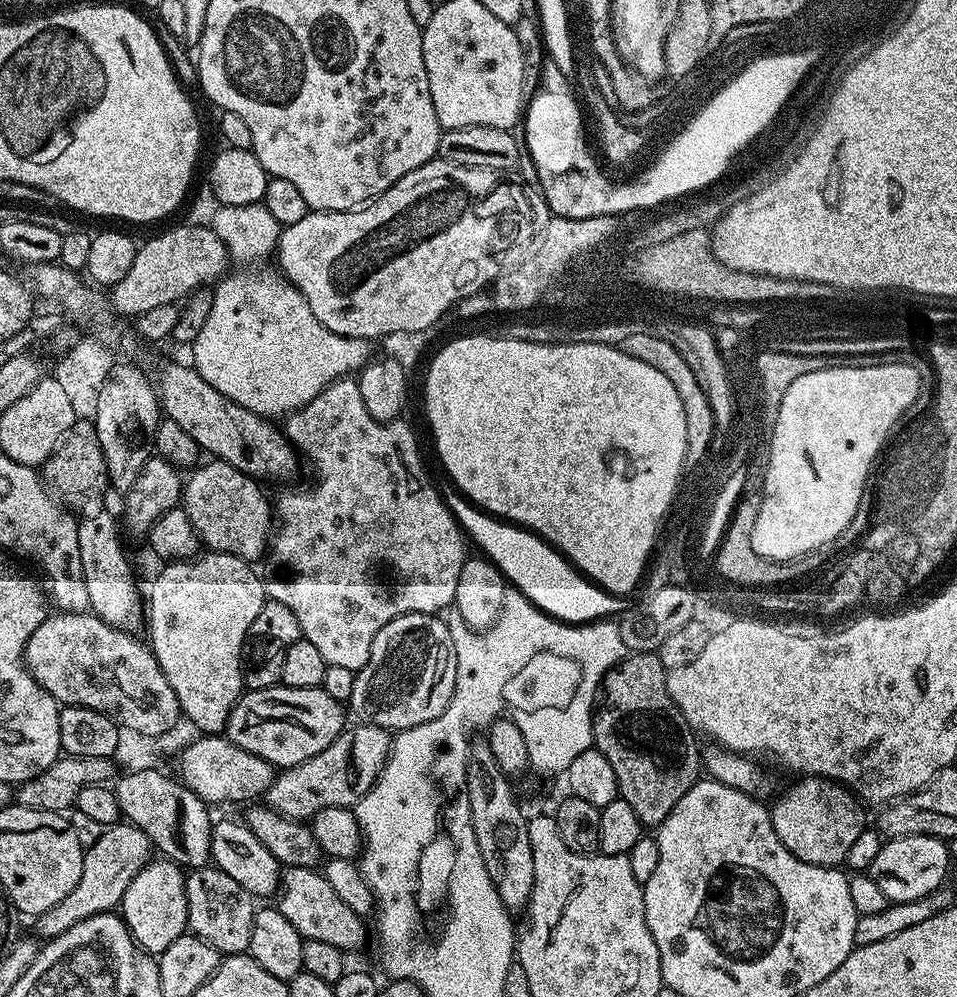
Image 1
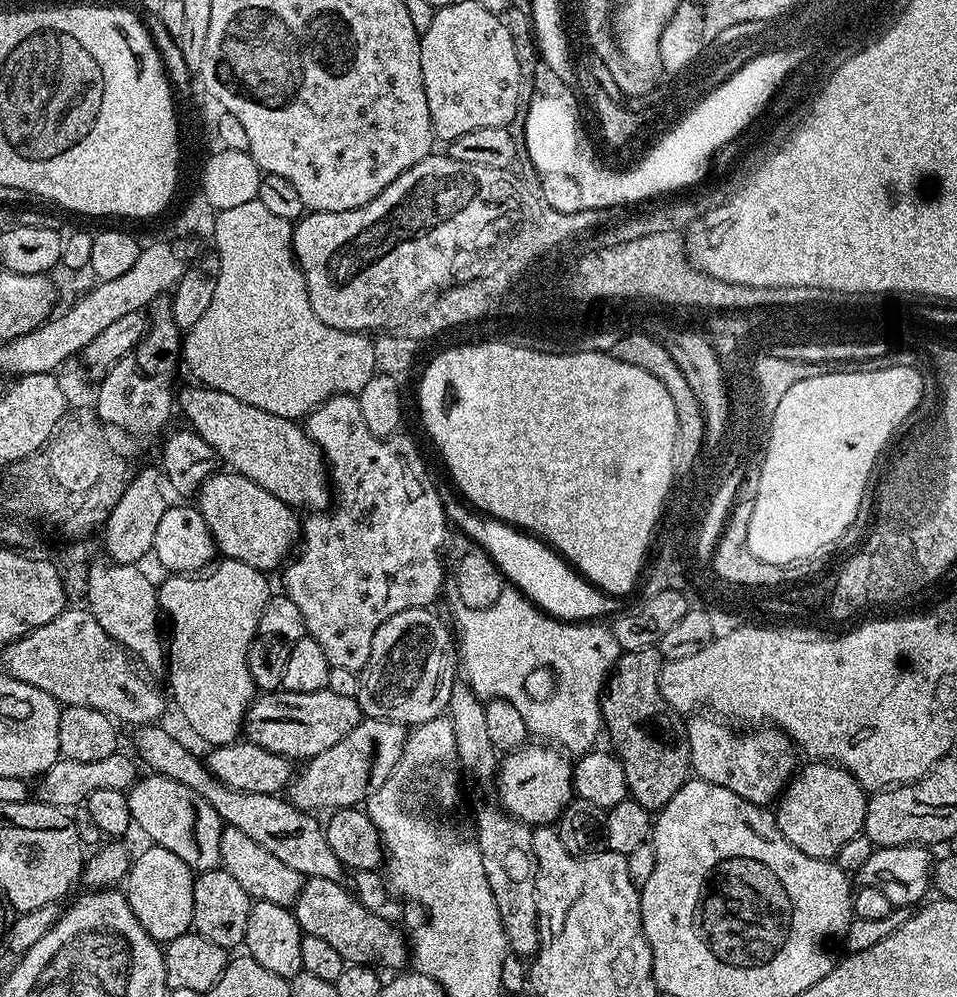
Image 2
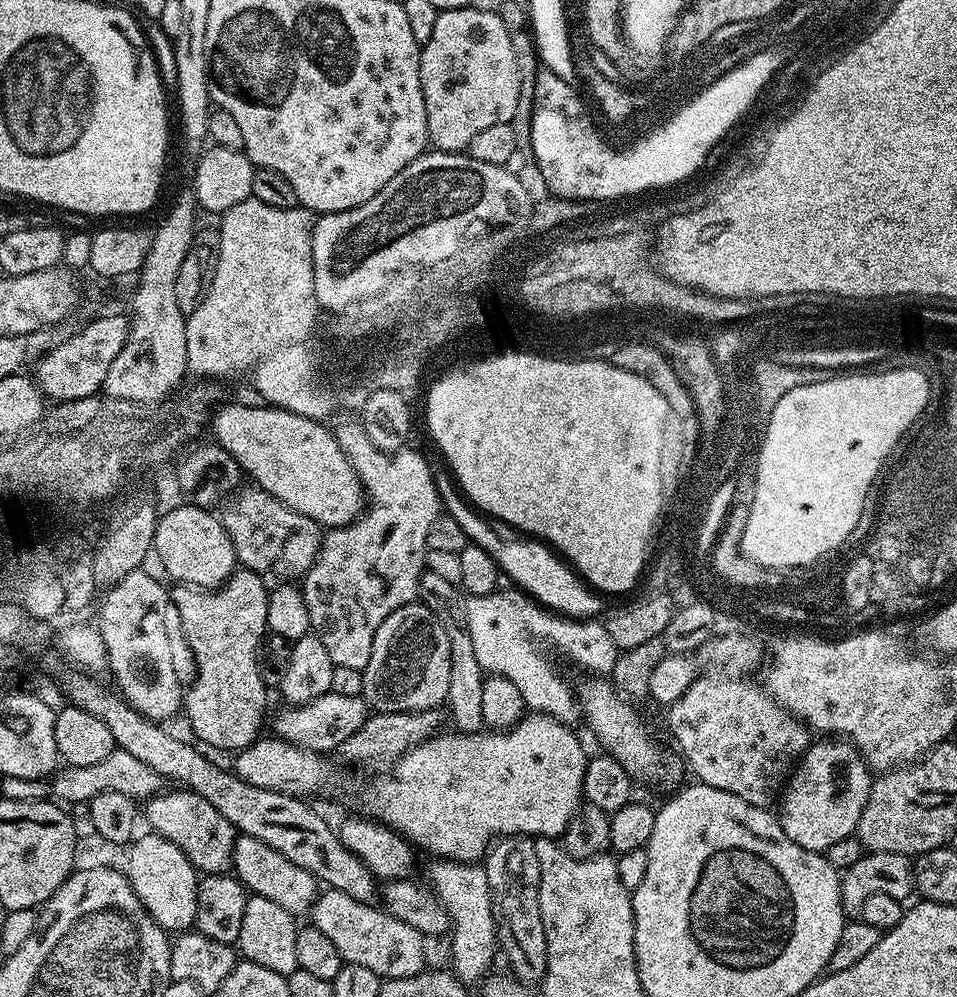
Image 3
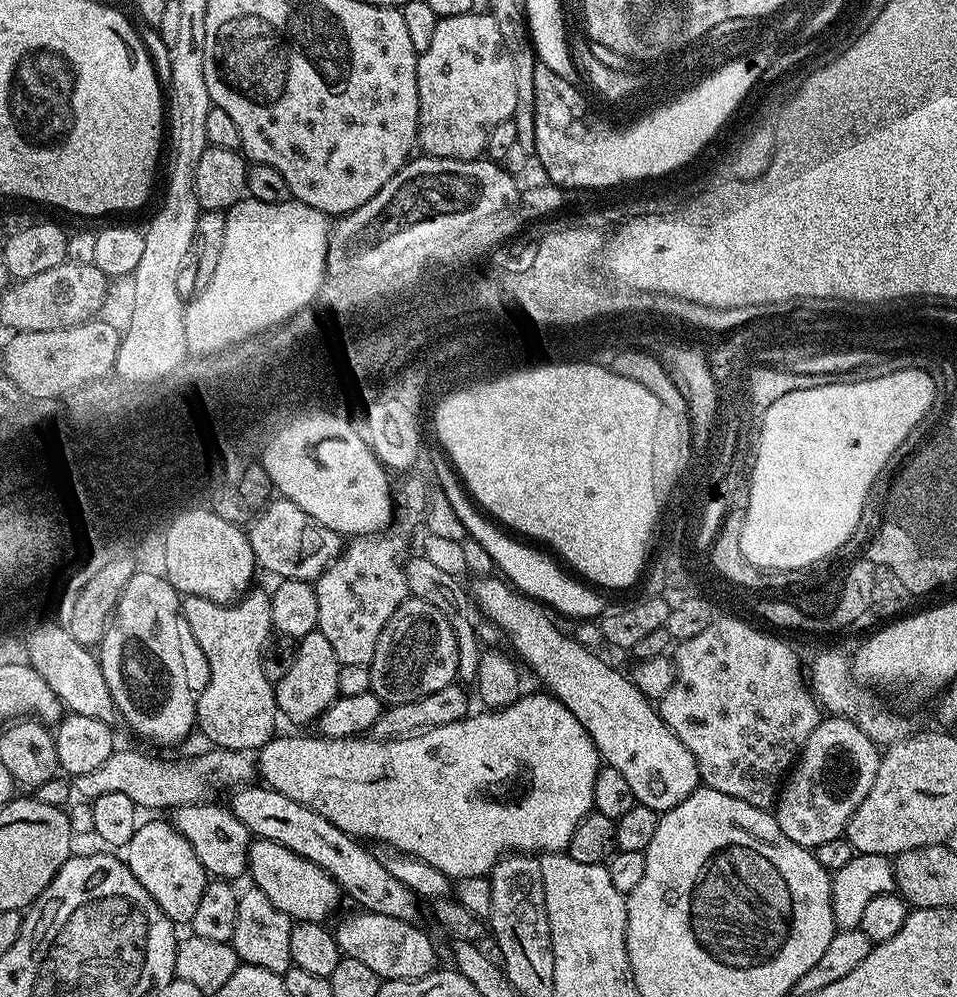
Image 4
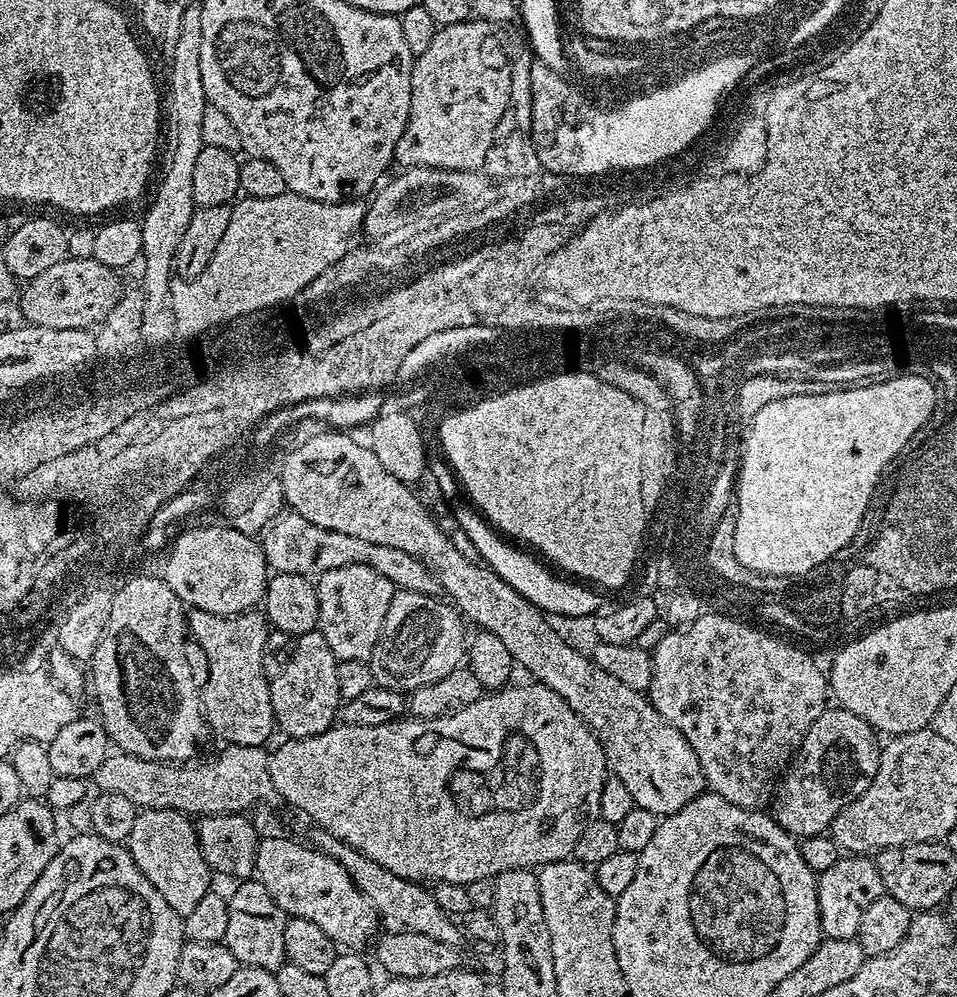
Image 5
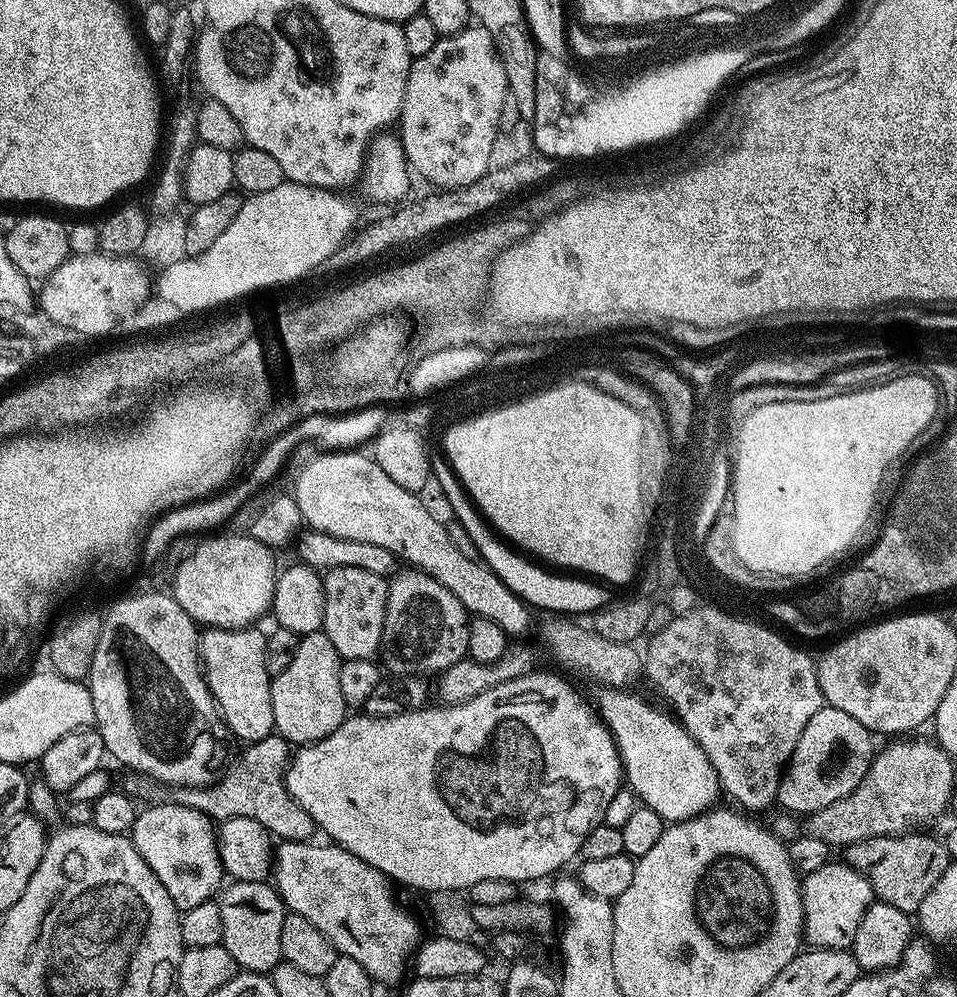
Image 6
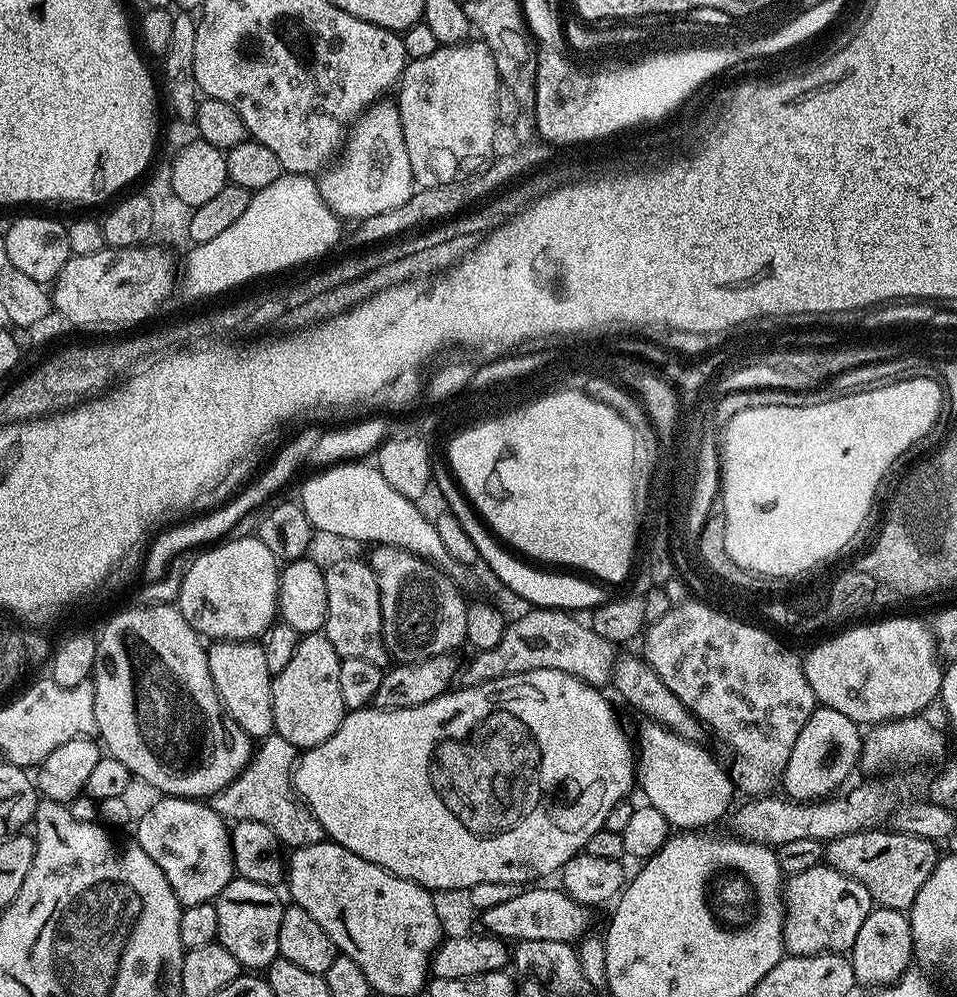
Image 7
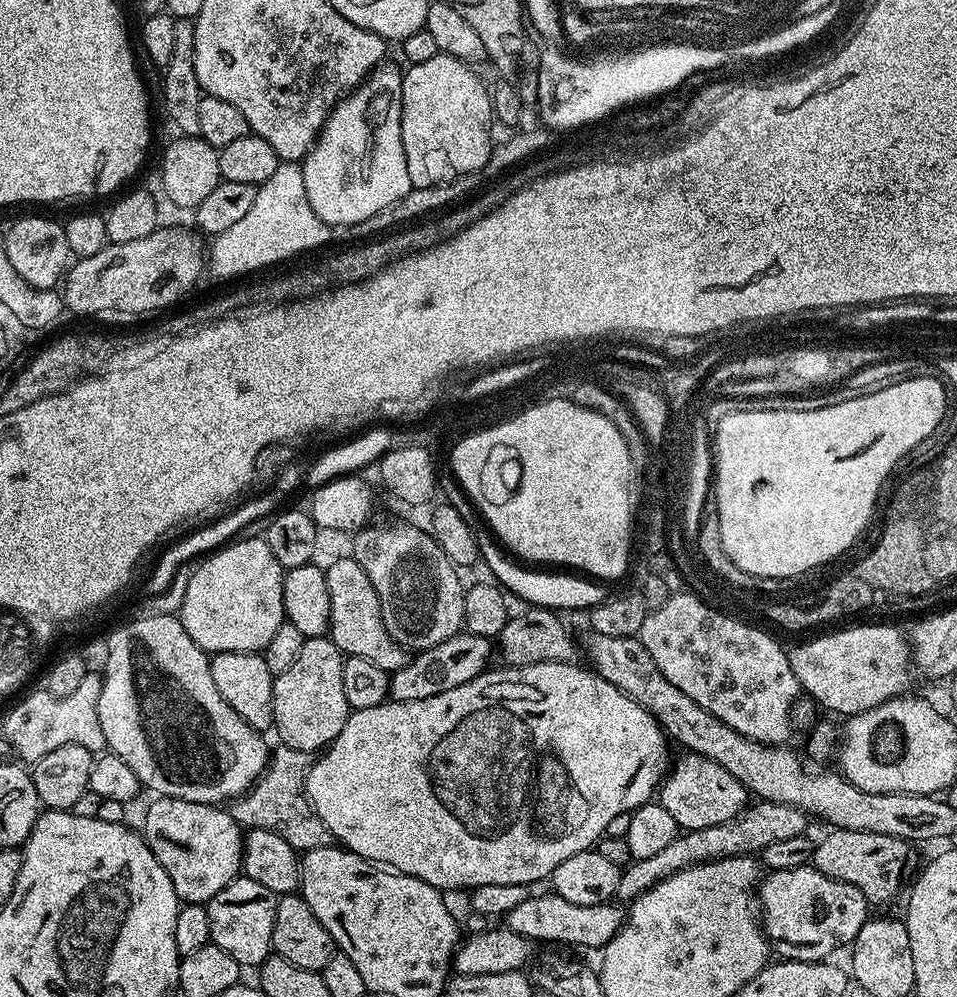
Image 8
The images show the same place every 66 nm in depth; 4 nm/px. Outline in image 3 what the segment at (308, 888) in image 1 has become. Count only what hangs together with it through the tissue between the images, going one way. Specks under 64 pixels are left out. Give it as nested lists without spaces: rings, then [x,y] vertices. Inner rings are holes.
[[[325,887],[311,906],[311,916],[311,927],[322,930],[322,934],[330,938],[331,944],[338,949],[338,954],[346,964],[367,966],[384,980],[410,978],[425,971],[426,937],[414,926],[398,922],[398,918],[384,911],[383,907],[358,902],[358,898],[342,894],[342,890]]]

